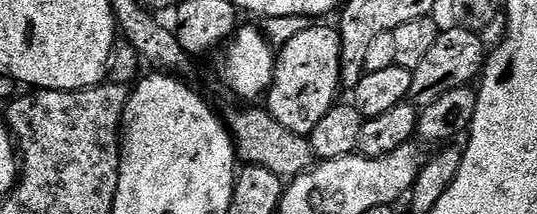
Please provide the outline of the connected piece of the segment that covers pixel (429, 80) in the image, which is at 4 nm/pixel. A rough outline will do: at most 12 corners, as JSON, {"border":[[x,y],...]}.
{"border":[[472,28],[439,31],[412,70],[419,109],[473,85],[488,47]]}

